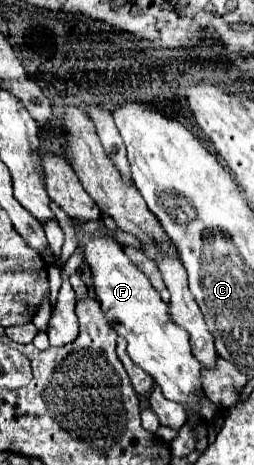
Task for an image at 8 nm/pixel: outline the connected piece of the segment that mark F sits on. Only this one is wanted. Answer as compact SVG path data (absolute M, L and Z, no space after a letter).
M72 219L72 225L76 229L82 257L92 271L96 299L102 305L106 321L118 335L126 339L128 355L136 365L154 377L166 399L172 399L176 403L192 403L198 411L200 397L196 395L196 391L202 389L202 383L198 381L202 365L192 355L188 333L170 321L166 303L162 301L160 293L150 285L150 281L126 257L122 247L112 237L96 237L90 231L82 231L84 221L78 219Z

